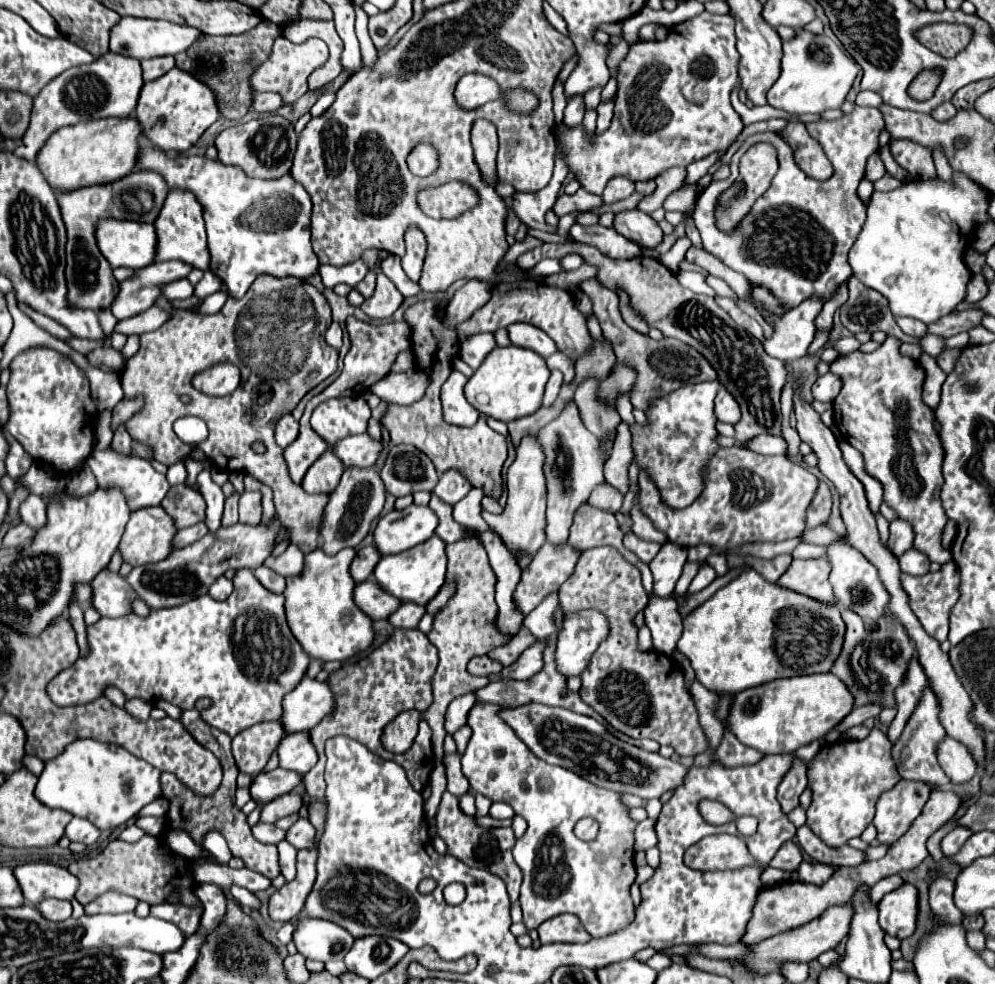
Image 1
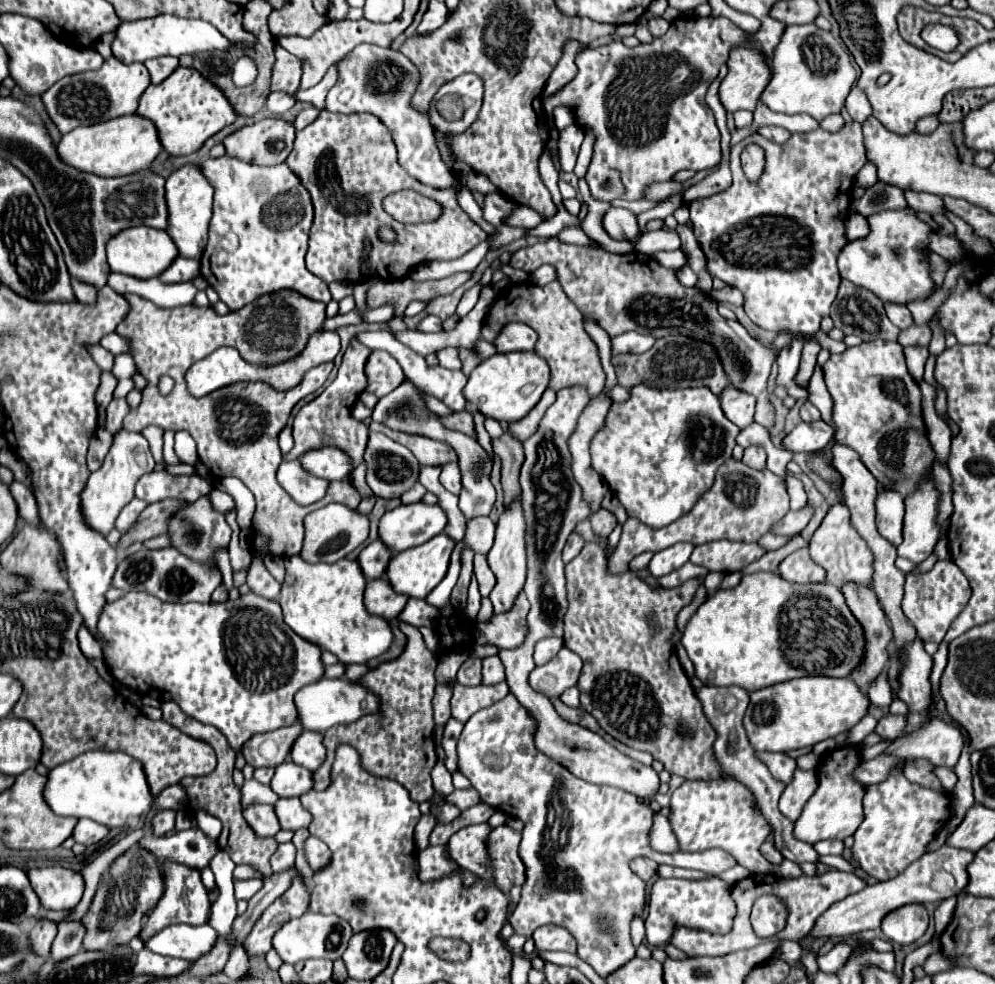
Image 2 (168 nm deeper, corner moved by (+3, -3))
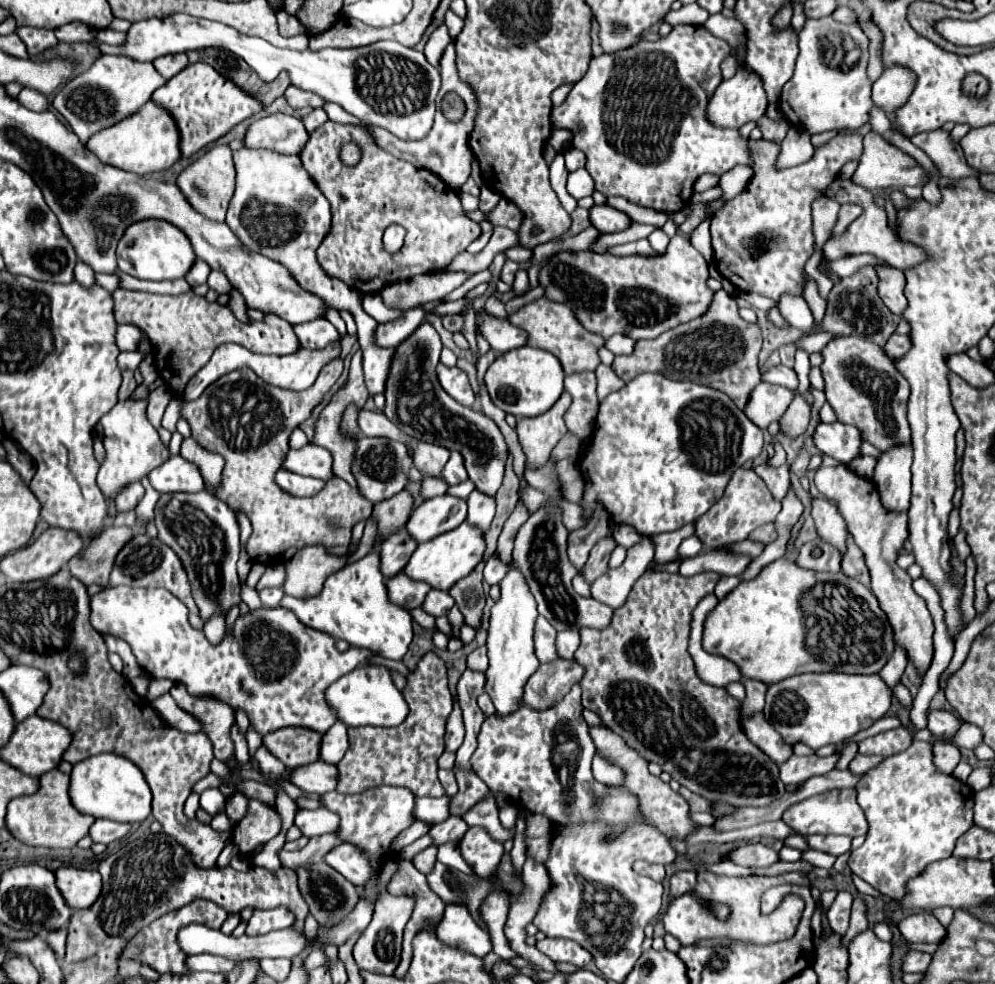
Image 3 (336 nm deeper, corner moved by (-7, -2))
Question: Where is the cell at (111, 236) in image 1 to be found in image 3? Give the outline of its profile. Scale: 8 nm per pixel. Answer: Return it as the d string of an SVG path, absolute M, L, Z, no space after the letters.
M143 219L139 223L131 223L117 245L119 269L137 279L149 279L149 281L185 279L195 259L197 257L193 253L187 235L163 219Z

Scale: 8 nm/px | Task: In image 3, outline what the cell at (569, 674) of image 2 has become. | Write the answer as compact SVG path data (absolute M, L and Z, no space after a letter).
M561 659L539 665L539 669L529 677L525 685L523 701L535 711L549 709L551 705L559 703L565 693L581 681L581 677L583 667L575 659Z

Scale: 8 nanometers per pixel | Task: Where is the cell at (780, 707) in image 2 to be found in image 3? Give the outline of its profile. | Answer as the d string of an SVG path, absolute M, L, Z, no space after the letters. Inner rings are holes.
M805 673L793 675L773 683L767 691L765 717L779 729L781 737L793 745L797 741L819 749L823 745L837 745L847 737L871 727L881 719L891 705L893 691L879 675L845 675L845 673ZM801 703L805 715L801 719Z

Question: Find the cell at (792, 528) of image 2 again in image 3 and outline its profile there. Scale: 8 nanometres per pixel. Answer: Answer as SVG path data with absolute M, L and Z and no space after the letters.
M767 523L767 525L759 527L759 529L755 529L755 533L751 533L749 539L751 539L751 541L759 541L759 543L763 543L763 545L775 541L775 539L777 539L777 533L775 533L773 523Z

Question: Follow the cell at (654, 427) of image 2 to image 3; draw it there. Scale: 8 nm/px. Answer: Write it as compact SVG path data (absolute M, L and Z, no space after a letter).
M641 373L601 401L595 431L579 459L579 469L585 479L579 505L587 521L597 507L603 507L615 523L627 523L645 537L675 531L707 513L717 497L723 497L735 469L745 461L759 457L761 451L763 431L751 423L727 395L699 383L673 381L657 373Z

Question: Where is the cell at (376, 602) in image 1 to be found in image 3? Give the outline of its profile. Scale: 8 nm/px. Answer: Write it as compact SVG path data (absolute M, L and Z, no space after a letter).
M399 573L391 579L387 579L387 589L389 589L389 599L395 605L403 605L405 609L415 609L415 605L423 605L427 593L431 587L423 581L409 579L405 573Z

